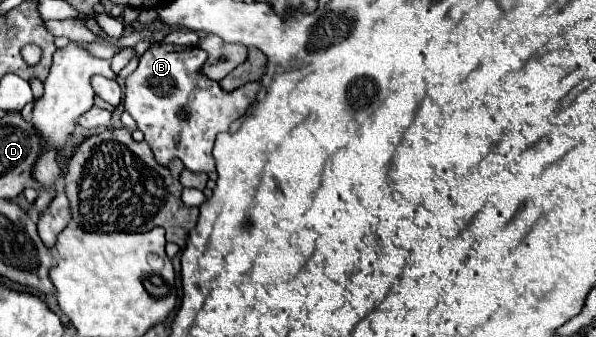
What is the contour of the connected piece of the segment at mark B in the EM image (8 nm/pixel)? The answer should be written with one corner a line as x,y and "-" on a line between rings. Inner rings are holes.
160,43
152,45
140,57
138,69
126,77
124,109
134,117
138,129
144,133
144,141
150,145
160,165
166,165
170,159
178,157
190,171
214,171
212,147
216,133
228,131
228,125
246,113
260,89
258,83
250,83
232,93
224,93
218,83
198,75
204,61
206,53
198,47
-
180,109
188,113
186,121
178,117

